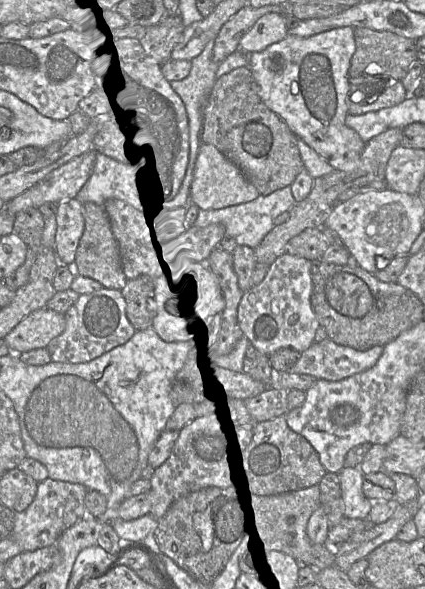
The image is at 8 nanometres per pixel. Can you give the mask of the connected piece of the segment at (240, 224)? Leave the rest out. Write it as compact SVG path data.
M286 186L269 195L259 195L256 199L235 206L221 209L199 210L197 221L192 227L203 228L211 224L222 224L227 235L233 237L238 245L256 248L264 237L274 228L274 220L285 211L289 211L295 204L291 186Z

